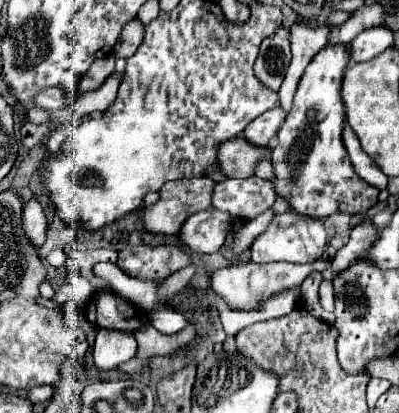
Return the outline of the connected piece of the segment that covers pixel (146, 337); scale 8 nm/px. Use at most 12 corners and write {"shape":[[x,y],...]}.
{"shape":[[194,321],[178,335],[152,325],[134,333],[136,357],[172,355],[196,335]]}

